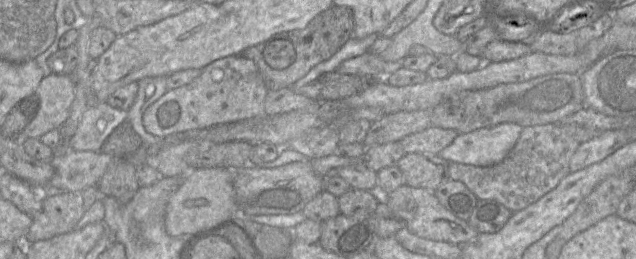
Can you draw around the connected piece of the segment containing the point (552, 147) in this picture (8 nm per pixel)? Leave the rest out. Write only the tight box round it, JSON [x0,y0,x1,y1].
[449,123,579,213]

